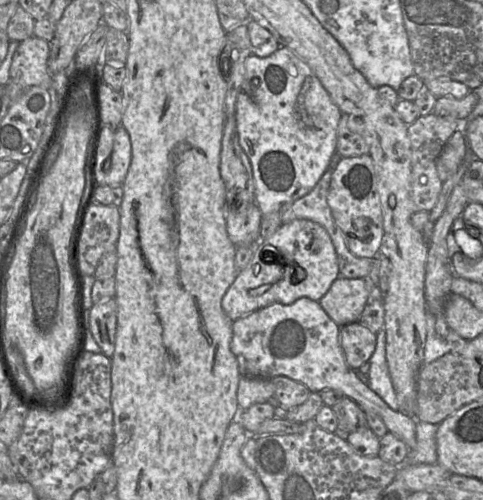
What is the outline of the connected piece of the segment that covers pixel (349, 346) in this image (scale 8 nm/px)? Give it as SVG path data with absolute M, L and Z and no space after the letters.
M360 322L340 327L339 342L349 367L357 370L373 355L377 336Z

